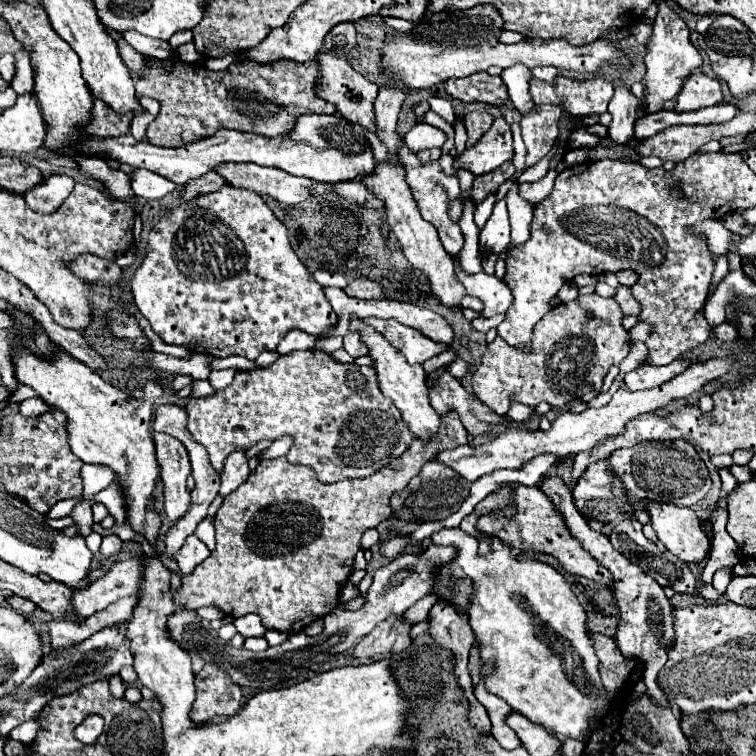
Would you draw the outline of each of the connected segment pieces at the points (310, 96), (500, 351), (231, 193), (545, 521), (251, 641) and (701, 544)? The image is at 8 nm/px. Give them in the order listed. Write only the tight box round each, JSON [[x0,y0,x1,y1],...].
[[120,42,336,148],[472,294,630,416],[132,184,336,360],[478,484,614,586],[244,637,269,652],[648,504,710,562]]

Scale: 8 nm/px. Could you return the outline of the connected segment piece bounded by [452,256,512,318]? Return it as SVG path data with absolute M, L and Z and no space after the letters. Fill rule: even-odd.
M452 256L454 268L456 268L456 278L458 282L466 288L468 296L478 296L484 300L484 316L496 316L504 314L512 306L512 292L508 286L498 280L496 276L488 276L484 272L478 274L466 274L459 264L459 256Z

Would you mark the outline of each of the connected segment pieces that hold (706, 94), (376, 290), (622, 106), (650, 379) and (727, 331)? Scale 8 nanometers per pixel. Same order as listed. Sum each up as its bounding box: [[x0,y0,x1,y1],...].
[[676,72,722,112],[344,280,386,300],[608,86,640,146],[624,360,690,390],[712,322,740,342]]

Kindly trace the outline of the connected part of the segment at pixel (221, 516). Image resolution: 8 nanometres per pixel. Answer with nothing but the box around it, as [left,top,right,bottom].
[172,412,468,634]

